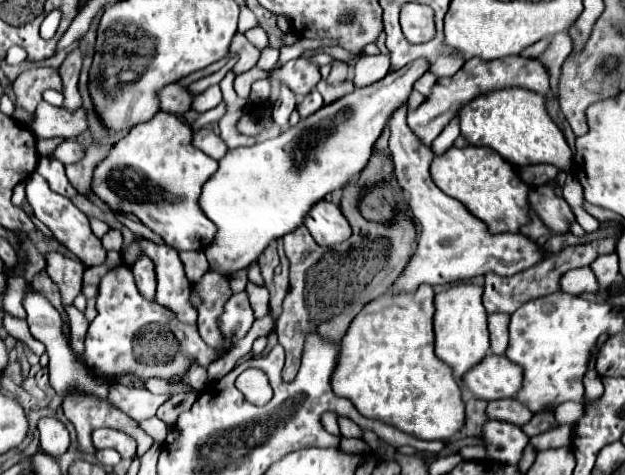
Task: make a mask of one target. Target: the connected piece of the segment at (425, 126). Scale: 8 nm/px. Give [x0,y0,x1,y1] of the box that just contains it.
[407,57,551,145]

